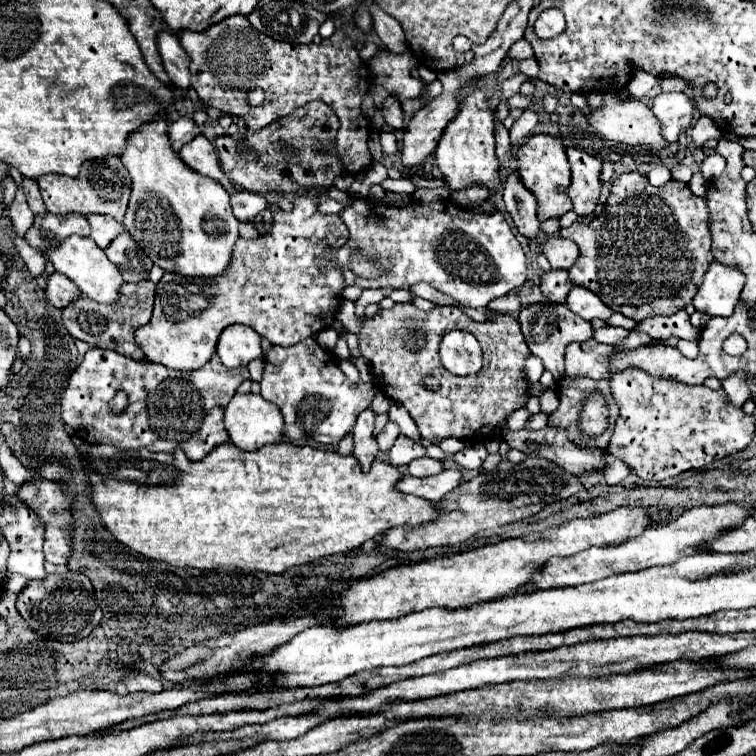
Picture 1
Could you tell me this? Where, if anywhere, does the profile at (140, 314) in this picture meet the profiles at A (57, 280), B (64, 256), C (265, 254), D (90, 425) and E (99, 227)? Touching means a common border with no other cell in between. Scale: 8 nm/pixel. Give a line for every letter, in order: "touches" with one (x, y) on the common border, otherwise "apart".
A: touches (71, 301)
B: touches (104, 302)
C: touches (145, 324)
D: touches (119, 353)
E: apart

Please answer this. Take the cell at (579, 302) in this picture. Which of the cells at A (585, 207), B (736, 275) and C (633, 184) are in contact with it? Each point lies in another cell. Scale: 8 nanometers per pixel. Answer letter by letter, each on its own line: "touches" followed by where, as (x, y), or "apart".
A: apart
B: apart
C: touches (596, 295)

